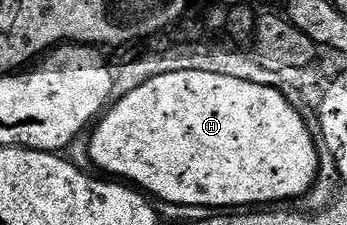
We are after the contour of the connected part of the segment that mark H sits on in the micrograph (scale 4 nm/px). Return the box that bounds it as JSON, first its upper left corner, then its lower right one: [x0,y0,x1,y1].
[87,69,318,209]

